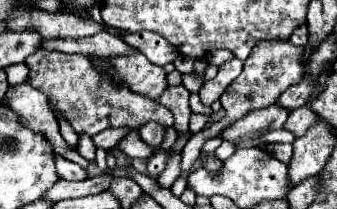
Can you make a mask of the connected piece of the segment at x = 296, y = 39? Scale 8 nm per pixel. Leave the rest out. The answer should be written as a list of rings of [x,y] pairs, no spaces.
[[[305,22],[301,26],[299,26],[289,38],[289,41],[296,46],[304,47],[308,43],[309,34],[307,23]]]

